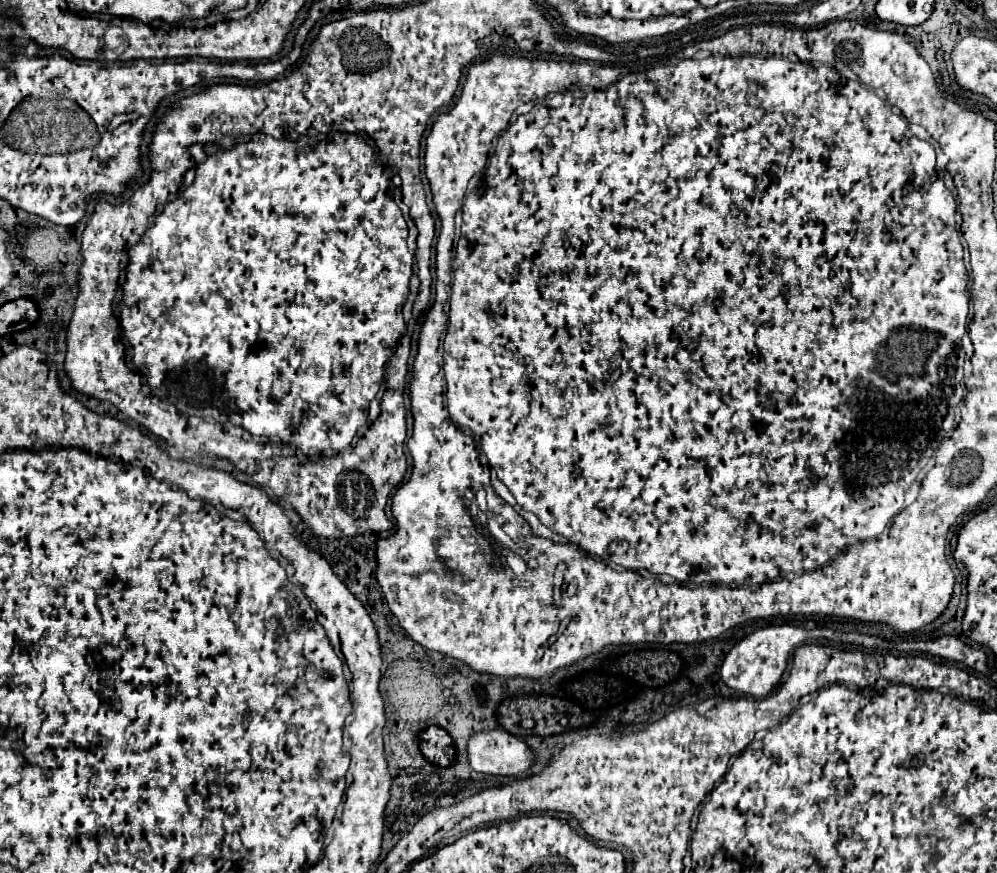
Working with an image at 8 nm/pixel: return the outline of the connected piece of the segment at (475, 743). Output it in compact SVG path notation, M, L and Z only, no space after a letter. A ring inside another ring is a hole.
M504 730L474 734L468 742L468 752L470 766L476 772L494 776L518 776L536 762L534 750Z

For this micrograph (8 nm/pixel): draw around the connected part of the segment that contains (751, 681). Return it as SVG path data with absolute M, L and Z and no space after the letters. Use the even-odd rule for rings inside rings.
M790 624L768 626L768 628L762 628L762 630L756 630L756 632L748 634L746 638L742 638L728 652L728 656L724 658L720 676L722 676L726 686L730 686L730 688L734 688L742 694L748 694L748 696L754 696L754 698L766 698L780 684L780 678L786 670L790 654L804 640L806 640L806 632L800 630L800 628L794 628Z

